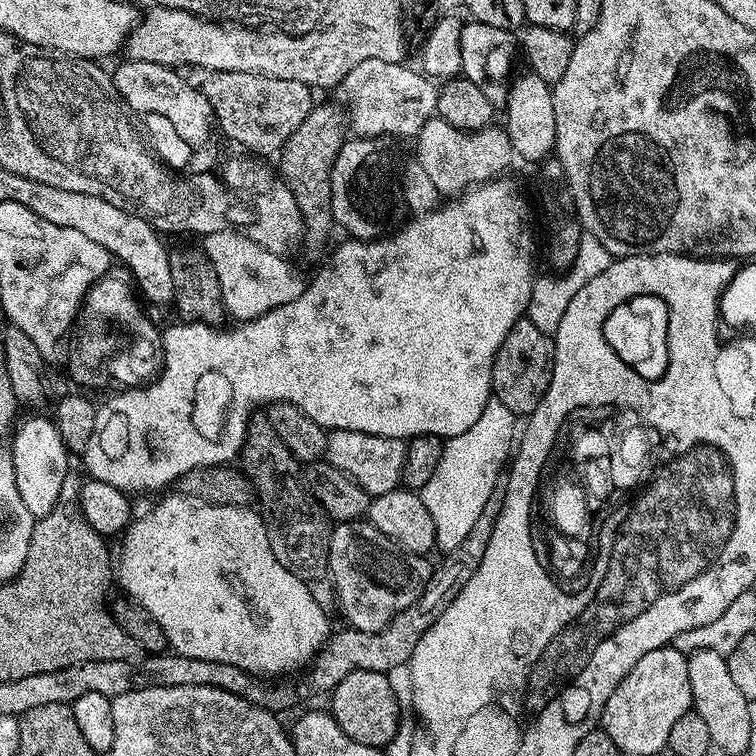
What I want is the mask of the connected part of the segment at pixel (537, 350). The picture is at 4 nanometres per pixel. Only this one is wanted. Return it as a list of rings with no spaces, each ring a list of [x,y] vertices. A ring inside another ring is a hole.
[[[522,318],[514,322],[510,334],[506,334],[506,342],[498,350],[492,367],[492,395],[506,406],[517,418],[527,418],[539,406],[546,390],[550,386],[552,367],[554,366],[553,337],[547,336],[534,322]]]

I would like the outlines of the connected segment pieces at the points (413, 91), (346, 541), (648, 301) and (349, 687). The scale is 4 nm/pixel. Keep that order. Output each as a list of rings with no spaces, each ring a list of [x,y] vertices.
[[[366,58],[366,62],[358,62],[350,74],[342,82],[342,89],[348,98],[346,114],[350,119],[350,128],[356,136],[375,136],[389,138],[388,136],[408,136],[415,138],[422,130],[427,120],[436,115],[436,97],[438,88],[424,72],[415,68],[407,68],[407,63],[382,62],[378,58]]]
[[[367,519],[346,520],[335,525],[332,570],[343,600],[341,617],[357,632],[377,632],[389,624],[406,606],[410,606],[428,586],[430,567],[423,555],[397,548],[386,534]]]
[[[635,296],[618,306],[604,323],[606,342],[624,365],[642,378],[657,380],[668,365],[668,307],[657,296]]]
[[[354,670],[346,674],[330,692],[330,715],[336,725],[360,746],[383,749],[394,738],[400,722],[400,708],[390,688],[387,673]]]

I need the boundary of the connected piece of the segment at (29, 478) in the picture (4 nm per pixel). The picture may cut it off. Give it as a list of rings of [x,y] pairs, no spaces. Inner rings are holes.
[[[36,416],[28,420],[16,432],[10,443],[12,465],[14,466],[14,482],[18,484],[18,494],[22,494],[22,502],[26,502],[26,510],[30,510],[33,518],[50,514],[59,501],[62,482],[70,475],[68,459],[70,453],[58,434],[55,423],[44,416]]]

